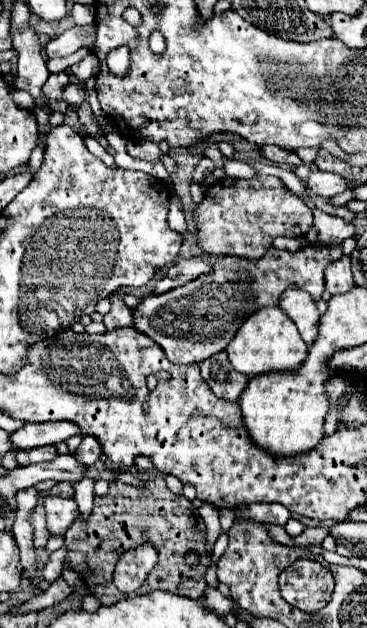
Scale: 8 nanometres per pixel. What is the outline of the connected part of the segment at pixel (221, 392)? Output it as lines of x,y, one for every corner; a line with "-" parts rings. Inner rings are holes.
218,352
210,358
206,358
206,362
200,364
200,374
202,374
202,380
210,386
210,390
218,398
224,398
230,402
238,402
242,390
248,384
248,378
238,374
230,366
226,352

